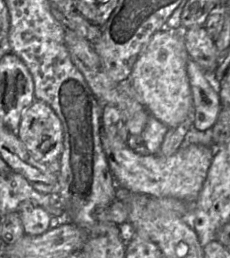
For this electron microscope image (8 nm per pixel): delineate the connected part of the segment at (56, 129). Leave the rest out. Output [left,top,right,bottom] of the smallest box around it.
[17,101,64,163]

